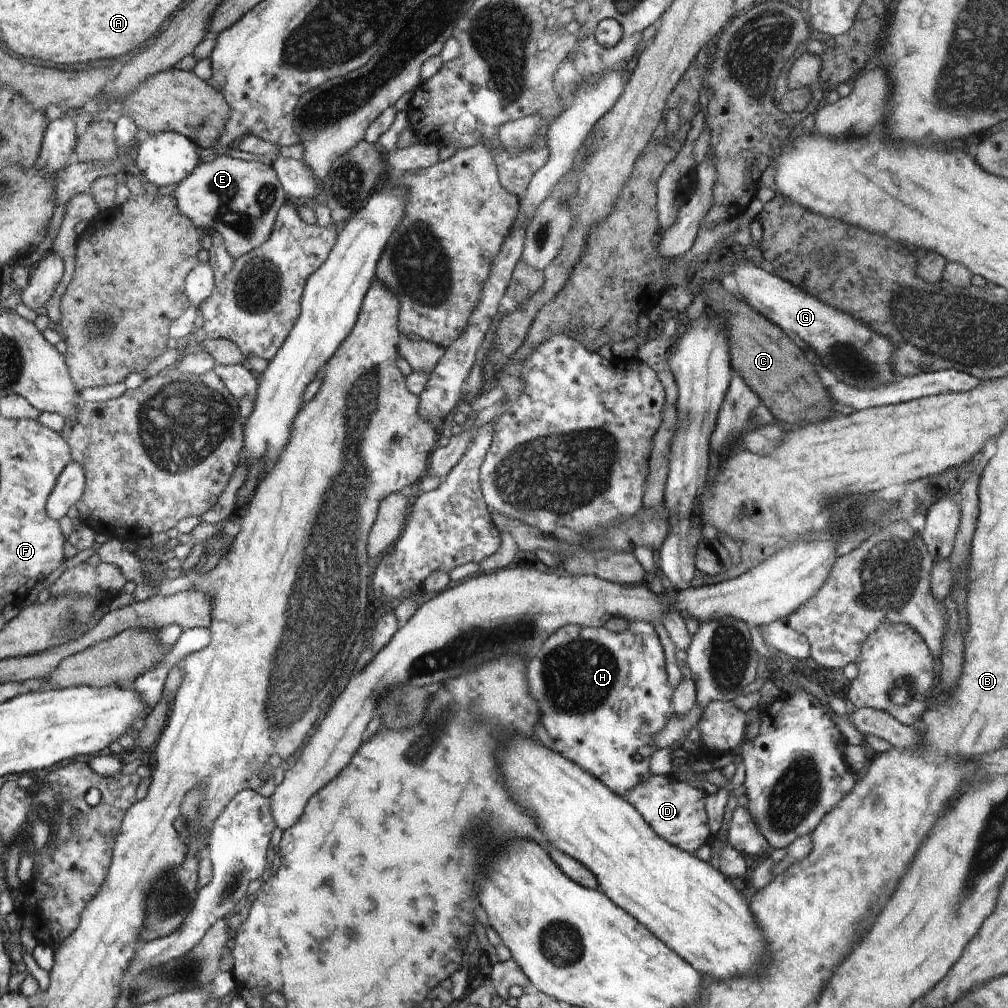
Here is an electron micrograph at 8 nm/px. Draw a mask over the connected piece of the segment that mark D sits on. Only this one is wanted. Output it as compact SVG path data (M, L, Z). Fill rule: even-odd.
M652 775L648 781L640 783L632 789L624 798L642 815L642 818L655 830L658 836L667 840L680 850L695 854L700 846L711 840L708 828L708 816L704 809L707 794L693 786L689 786L686 781L676 780L670 776Z

